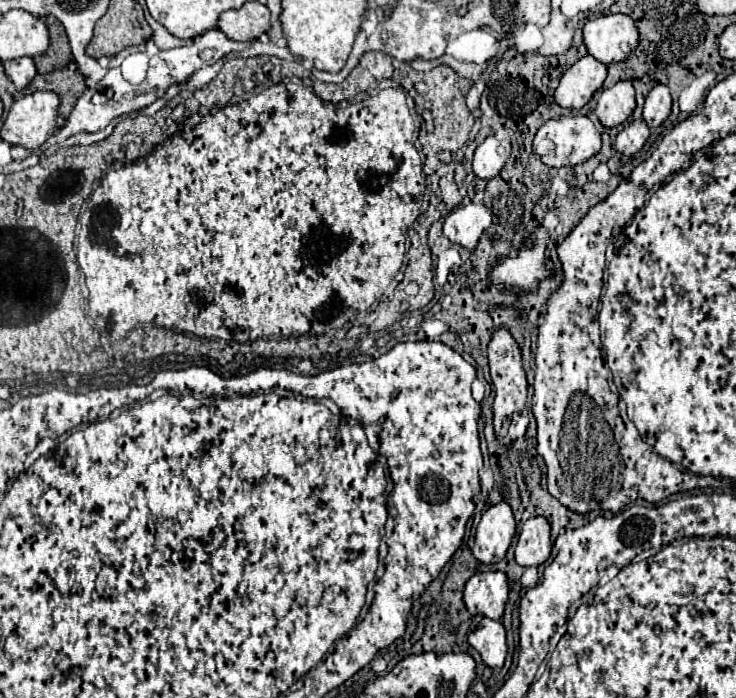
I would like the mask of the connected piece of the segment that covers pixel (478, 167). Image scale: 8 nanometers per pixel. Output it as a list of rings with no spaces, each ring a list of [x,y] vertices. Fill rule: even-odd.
[[[488,136],[482,144],[478,144],[474,152],[474,160],[472,160],[474,174],[482,180],[494,178],[508,160],[510,150],[512,150],[510,140],[498,140],[496,136]]]

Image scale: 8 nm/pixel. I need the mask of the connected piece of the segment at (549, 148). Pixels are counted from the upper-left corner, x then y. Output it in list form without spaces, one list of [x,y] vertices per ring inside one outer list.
[[[560,116],[560,118],[550,118],[548,122],[542,124],[542,128],[536,132],[534,138],[534,154],[540,156],[540,160],[548,166],[562,168],[562,166],[576,166],[592,158],[594,154],[600,152],[600,132],[592,124],[588,116]]]

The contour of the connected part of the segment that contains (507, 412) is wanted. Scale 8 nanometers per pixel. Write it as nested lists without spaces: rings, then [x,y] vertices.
[[[508,330],[494,332],[494,336],[488,344],[488,360],[490,360],[490,376],[492,376],[494,386],[494,406],[492,406],[494,434],[500,444],[510,446],[514,440],[518,440],[526,434],[530,418],[528,418],[528,410],[526,410],[528,384],[526,384],[526,376],[524,376],[524,368],[522,368],[522,356],[520,356],[518,344],[514,342],[514,338],[510,336]]]

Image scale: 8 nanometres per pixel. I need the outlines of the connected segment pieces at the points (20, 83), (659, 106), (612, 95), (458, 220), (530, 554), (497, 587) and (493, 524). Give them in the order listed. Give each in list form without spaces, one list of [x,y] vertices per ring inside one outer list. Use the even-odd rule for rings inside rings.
[[[16,58],[16,60],[6,60],[4,62],[4,70],[8,74],[8,78],[14,82],[16,90],[22,90],[36,74],[34,62],[32,58]]]
[[[654,86],[654,90],[648,92],[646,104],[644,104],[644,120],[650,128],[658,128],[670,114],[672,98],[668,86]]]
[[[622,80],[600,94],[594,114],[604,126],[616,128],[624,124],[626,120],[630,120],[634,108],[636,108],[634,86],[630,80]]]
[[[468,202],[466,206],[450,212],[444,220],[444,236],[468,250],[474,250],[484,230],[492,226],[492,214],[484,204]]]
[[[530,518],[524,522],[516,542],[516,562],[520,566],[540,566],[550,558],[552,540],[546,518]]]
[[[502,572],[474,574],[464,588],[464,604],[472,616],[500,620],[508,600],[508,582]]]
[[[506,502],[490,506],[476,528],[476,542],[472,548],[474,558],[486,566],[498,564],[506,556],[514,534],[516,522],[510,506]]]

